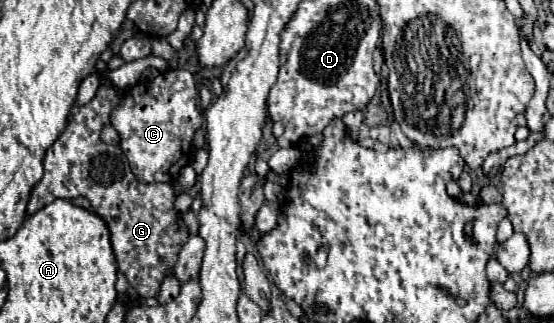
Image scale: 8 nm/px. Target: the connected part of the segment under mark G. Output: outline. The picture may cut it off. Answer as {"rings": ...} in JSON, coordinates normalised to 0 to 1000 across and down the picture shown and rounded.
{"rings":[[[182,263],[175,276],[175,294],[157,325],[150,325],[139,356],[128,362],[114,418],[81,474],[81,498],[78,498],[81,536],[78,536],[78,554],[67,567],[67,579],[56,598],[56,622],[49,635],[49,666],[60,666],[63,653],[70,653],[74,641],[88,635],[92,622],[99,622],[106,610],[110,616],[132,616],[139,604],[157,610],[164,622],[168,647],[193,684],[193,697],[200,709],[200,752],[204,752],[215,839],[229,858],[229,870],[244,895],[244,907],[251,907],[251,920],[265,926],[265,920],[283,920],[294,864],[301,851],[312,851],[312,820],[319,808],[327,765],[341,740],[341,721],[338,721],[338,697],[327,678],[327,659],[312,641],[312,628],[316,628],[312,573],[309,567],[251,567],[244,554],[244,542],[236,536],[226,474],[215,455],[193,449],[182,437],[182,406],[190,387],[200,381],[197,356],[215,319],[218,319],[218,300],[215,300],[211,276],[200,263]]]}

